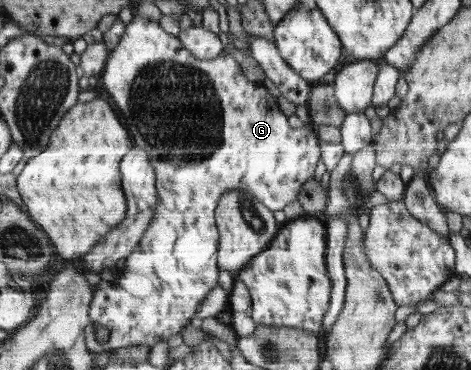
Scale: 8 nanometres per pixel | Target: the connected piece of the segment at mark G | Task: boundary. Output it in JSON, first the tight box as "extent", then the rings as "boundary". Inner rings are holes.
{"extent":[85,16,321,353],"boundary":[[[134,16],[126,25],[126,32],[123,34],[119,45],[115,47],[115,51],[108,55],[107,63],[104,71],[101,73],[102,85],[108,92],[110,97],[120,109],[125,118],[125,125],[129,127],[135,147],[149,151],[148,155],[152,160],[153,168],[156,172],[156,187],[158,192],[157,210],[155,216],[143,235],[141,242],[134,248],[133,253],[124,260],[123,274],[117,277],[113,283],[101,280],[95,285],[95,292],[91,305],[89,305],[89,319],[91,323],[85,329],[85,339],[89,350],[95,353],[103,353],[103,351],[113,351],[119,348],[129,346],[149,346],[153,347],[159,343],[159,340],[168,340],[169,337],[180,333],[181,329],[189,322],[196,322],[195,311],[203,299],[209,295],[209,291],[219,285],[220,281],[220,266],[218,263],[218,249],[220,244],[220,232],[216,225],[216,209],[220,198],[224,193],[235,189],[243,189],[252,195],[255,195],[267,208],[271,211],[281,211],[287,205],[297,200],[297,195],[301,193],[303,184],[308,183],[308,179],[312,178],[317,163],[321,157],[321,139],[318,137],[316,127],[312,125],[303,125],[300,128],[293,128],[289,125],[289,119],[283,115],[283,111],[279,109],[277,98],[269,93],[269,89],[261,85],[259,82],[251,82],[237,59],[233,57],[233,51],[226,50],[219,57],[210,60],[199,59],[189,51],[189,48],[183,46],[183,42],[179,36],[170,34],[165,31],[157,20],[149,20],[140,16]],[[97,325],[108,329],[108,340],[103,343],[97,339]]]}

